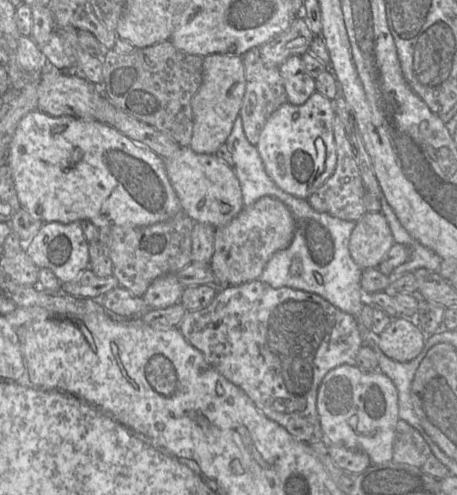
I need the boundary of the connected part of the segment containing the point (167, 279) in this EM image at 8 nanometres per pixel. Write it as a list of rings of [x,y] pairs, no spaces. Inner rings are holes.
[[[175,273],[162,275],[151,282],[143,299],[151,309],[164,309],[179,302],[184,291]]]

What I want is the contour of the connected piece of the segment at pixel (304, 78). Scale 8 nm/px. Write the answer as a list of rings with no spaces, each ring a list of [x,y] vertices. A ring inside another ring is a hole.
[[[291,56],[279,66],[287,102],[302,105],[316,91],[315,79],[306,71],[301,56]]]

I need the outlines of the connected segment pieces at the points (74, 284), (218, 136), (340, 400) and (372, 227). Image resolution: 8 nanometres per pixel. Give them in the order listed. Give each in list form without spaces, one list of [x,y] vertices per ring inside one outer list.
[[[89,268],[72,281],[61,284],[62,292],[91,299],[100,299],[102,295],[116,287],[119,287],[119,282],[113,275],[99,277]]]
[[[213,53],[203,57],[202,83],[191,100],[193,134],[190,148],[198,154],[215,154],[230,135],[239,115],[246,88],[241,56]]]
[[[341,365],[330,370],[323,378],[317,395],[317,411],[324,439],[329,445],[358,450],[368,455],[372,464],[392,461],[398,415],[398,392],[385,374],[380,371],[366,372],[357,366]]]
[[[367,212],[353,229],[349,251],[362,269],[377,268],[394,244],[394,238],[385,216]]]

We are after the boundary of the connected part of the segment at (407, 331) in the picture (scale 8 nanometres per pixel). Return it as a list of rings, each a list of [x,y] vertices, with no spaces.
[[[393,318],[385,330],[376,337],[376,345],[390,359],[406,363],[423,350],[427,335],[415,320]]]

